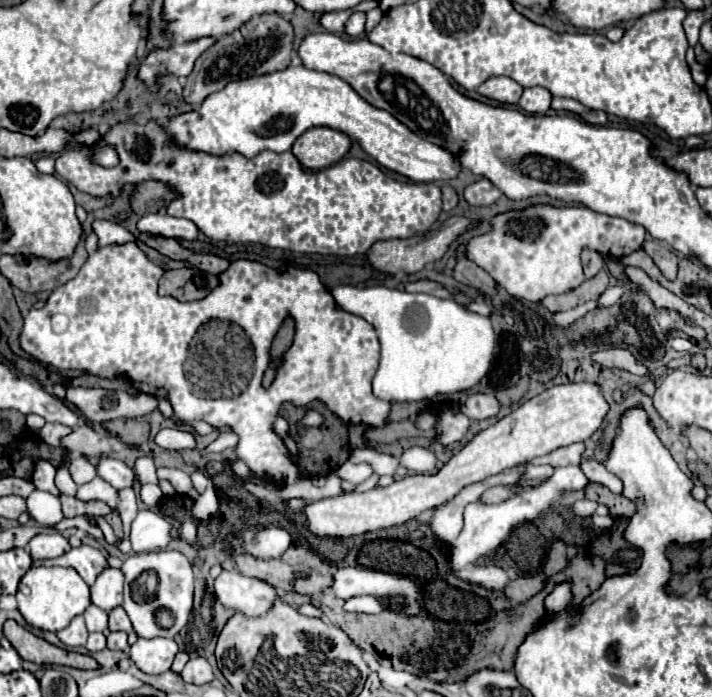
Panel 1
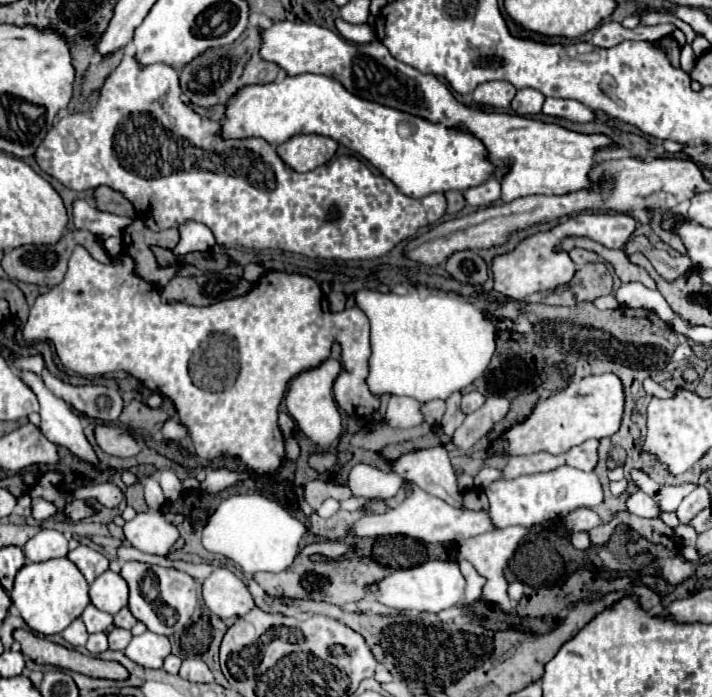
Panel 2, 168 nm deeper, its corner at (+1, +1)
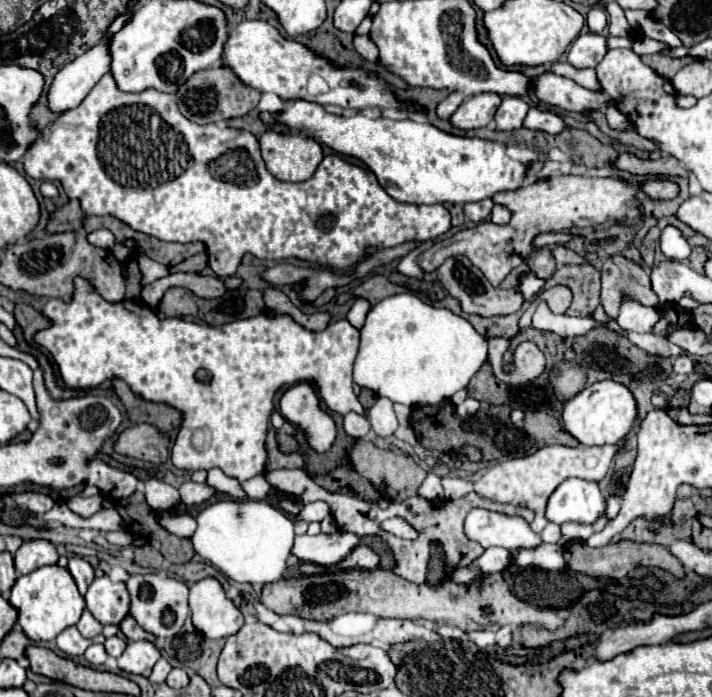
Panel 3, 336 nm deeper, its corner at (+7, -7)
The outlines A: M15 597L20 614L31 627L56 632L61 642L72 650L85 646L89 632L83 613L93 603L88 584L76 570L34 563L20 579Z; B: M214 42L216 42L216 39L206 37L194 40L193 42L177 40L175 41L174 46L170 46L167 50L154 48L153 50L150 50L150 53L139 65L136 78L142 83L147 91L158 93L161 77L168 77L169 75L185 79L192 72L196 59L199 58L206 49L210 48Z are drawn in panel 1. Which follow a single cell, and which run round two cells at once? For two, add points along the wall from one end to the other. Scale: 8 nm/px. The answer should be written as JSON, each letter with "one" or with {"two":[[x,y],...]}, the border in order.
{"A":{"two":[[82,615],[77,615],[56,632]]},"B":"one"}

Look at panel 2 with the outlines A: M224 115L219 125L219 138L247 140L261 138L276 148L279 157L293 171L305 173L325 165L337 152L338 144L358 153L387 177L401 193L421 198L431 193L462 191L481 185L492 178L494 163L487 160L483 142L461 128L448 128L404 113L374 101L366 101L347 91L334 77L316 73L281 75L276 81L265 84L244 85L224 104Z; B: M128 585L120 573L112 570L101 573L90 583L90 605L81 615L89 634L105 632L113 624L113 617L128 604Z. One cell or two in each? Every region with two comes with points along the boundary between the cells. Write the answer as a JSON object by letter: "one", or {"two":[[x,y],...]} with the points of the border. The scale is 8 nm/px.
{"A":{"two":[[337,144],[330,136],[324,134],[302,133],[291,136],[275,147]]},"B":{"two":[[90,604],[94,604],[100,610],[109,612],[113,616]]}}

